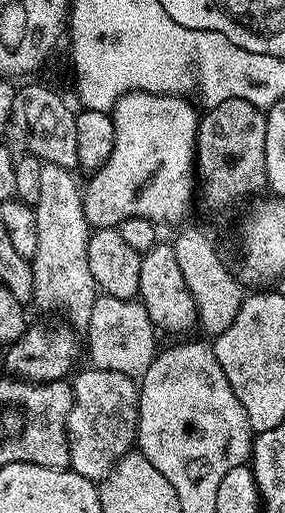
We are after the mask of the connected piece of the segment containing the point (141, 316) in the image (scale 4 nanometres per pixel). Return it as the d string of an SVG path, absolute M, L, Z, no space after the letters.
M99 295L96 296L89 319L85 323L87 329L87 349L85 345L85 353L91 356L90 364L96 369L104 369L105 371L117 371L128 377L136 378L141 376L151 364L157 353L155 347L155 336L157 330L149 319L148 312L145 310L143 303L139 300L123 300L115 299L112 296Z

